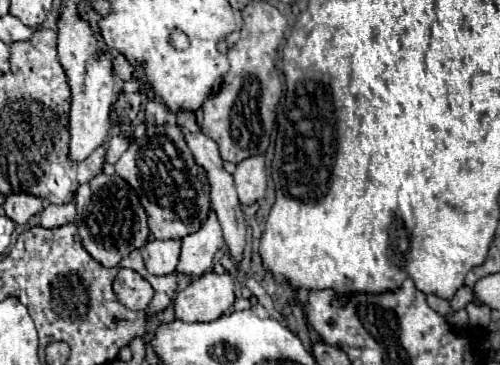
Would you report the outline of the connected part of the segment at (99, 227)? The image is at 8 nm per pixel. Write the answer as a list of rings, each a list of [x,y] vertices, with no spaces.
[[[96,175],[88,183],[82,183],[76,189],[76,209],[78,209],[78,233],[100,233],[100,237],[80,237],[84,249],[100,261],[104,267],[118,265],[132,249],[142,247],[148,237],[146,211],[140,205],[134,189],[118,175]]]

